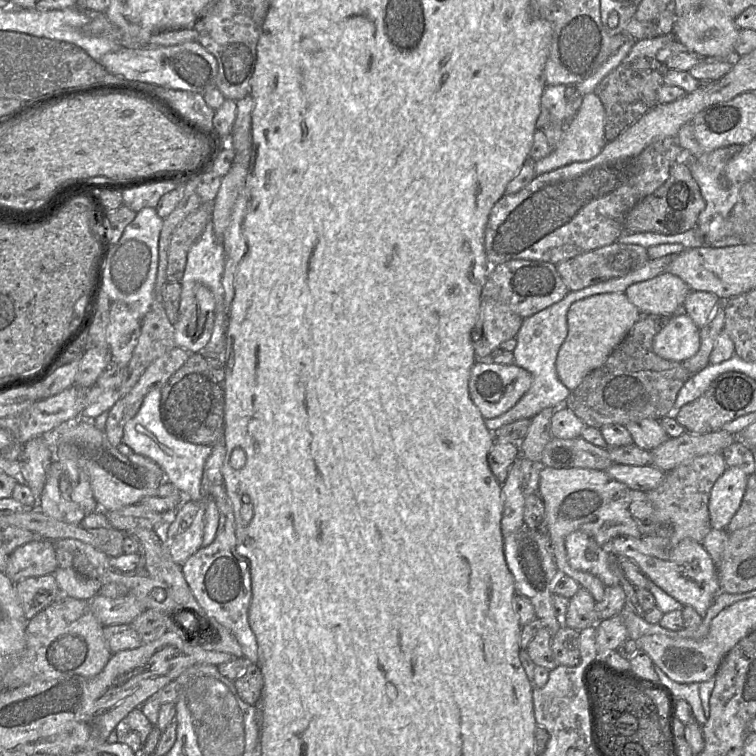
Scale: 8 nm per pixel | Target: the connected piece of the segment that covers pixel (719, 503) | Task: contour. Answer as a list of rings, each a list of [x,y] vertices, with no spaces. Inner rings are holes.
[[[727,467],[711,489],[708,503],[711,527],[724,530],[738,511],[749,475],[740,467]]]

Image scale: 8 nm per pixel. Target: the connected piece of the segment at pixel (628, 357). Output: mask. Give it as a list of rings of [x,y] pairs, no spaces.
[[[641,314],[638,321],[621,344],[610,354],[607,360],[590,372],[581,384],[572,390],[564,403],[587,426],[601,428],[609,424],[626,426],[642,419],[660,420],[675,411],[675,401],[684,383],[692,376],[682,362],[661,358],[653,351],[655,336],[665,326],[670,317],[656,314]]]

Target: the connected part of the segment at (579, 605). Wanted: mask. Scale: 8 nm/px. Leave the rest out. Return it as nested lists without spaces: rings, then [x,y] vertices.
[[[583,588],[569,599],[569,605],[565,617],[562,620],[564,626],[577,631],[589,627],[596,627],[602,621],[595,610],[596,601],[591,593]]]

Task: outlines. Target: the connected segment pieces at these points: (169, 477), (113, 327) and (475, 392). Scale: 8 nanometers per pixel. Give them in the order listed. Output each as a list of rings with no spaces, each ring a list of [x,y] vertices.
[[[159,388],[150,390],[145,395],[136,415],[125,424],[122,442],[128,445],[134,453],[154,461],[165,473],[166,480],[178,488],[184,494],[184,498],[204,502],[205,527],[202,546],[206,547],[214,541],[219,526],[219,510],[215,500],[204,498],[201,489],[204,465],[213,447],[185,442],[170,434],[162,421],[160,401],[161,390]]]
[[[123,302],[110,304],[106,339],[110,347],[112,363],[126,367],[140,336],[141,320]]]
[[[476,362],[471,370],[469,394],[484,419],[493,419],[513,408],[530,389],[532,382],[532,374],[516,364]]]

